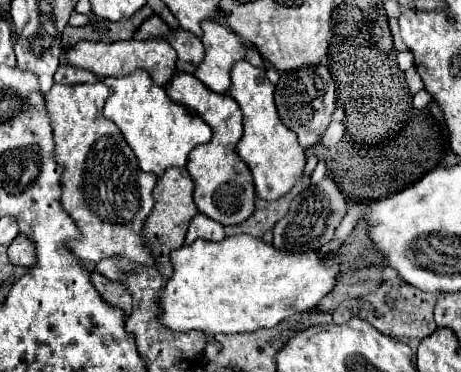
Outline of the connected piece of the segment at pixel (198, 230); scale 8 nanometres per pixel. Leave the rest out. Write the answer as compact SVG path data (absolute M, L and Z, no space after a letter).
M198 213L190 225L188 225L188 233L186 233L186 243L192 243L196 239L206 239L206 241L222 241L224 239L224 227L216 221L212 221L210 217Z

